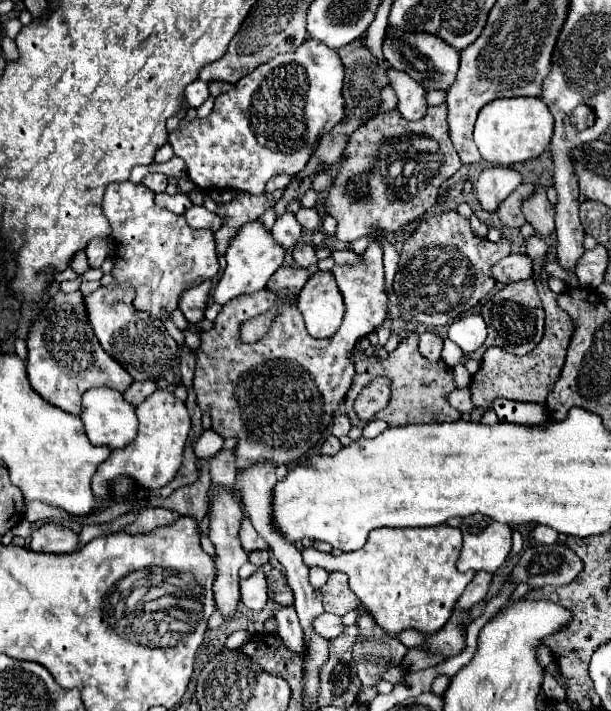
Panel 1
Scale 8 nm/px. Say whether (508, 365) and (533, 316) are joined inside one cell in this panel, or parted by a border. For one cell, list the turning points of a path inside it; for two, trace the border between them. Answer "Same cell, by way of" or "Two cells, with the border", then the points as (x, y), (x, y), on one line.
Two cells, with the border (481, 361), (486, 350), (491, 347), (502, 348), (502, 350), (516, 356), (525, 356), (532, 352), (542, 341), (545, 332), (545, 312), (537, 289)

